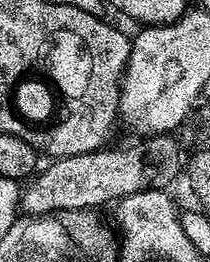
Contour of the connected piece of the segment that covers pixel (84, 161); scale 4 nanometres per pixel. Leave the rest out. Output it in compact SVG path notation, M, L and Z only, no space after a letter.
M156 138L152 148L140 144L137 148L105 146L97 152L77 156L62 156L51 161L49 168L41 167L23 185L20 193L20 212L25 217L75 213L77 210L96 210L99 204L115 202L147 188L163 189L167 180L181 175L180 156L168 149L167 139Z

